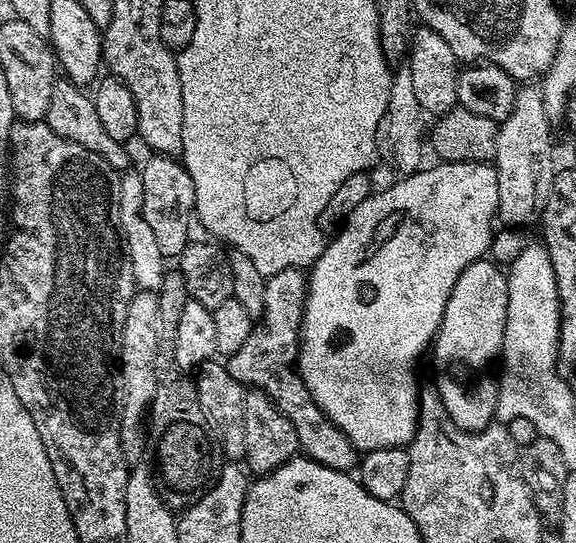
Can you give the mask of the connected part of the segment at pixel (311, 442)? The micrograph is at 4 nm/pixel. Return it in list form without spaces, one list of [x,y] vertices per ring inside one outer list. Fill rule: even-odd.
[[[290,268],[267,277],[265,282],[265,302],[263,315],[257,326],[252,327],[245,346],[225,363],[229,374],[237,378],[248,389],[264,392],[272,402],[293,422],[297,430],[299,451],[308,460],[329,466],[329,470],[350,473],[361,459],[359,449],[349,442],[349,438],[313,402],[313,394],[297,371],[297,349],[299,346],[299,327],[303,321],[303,303],[307,301],[307,276],[304,269]]]

